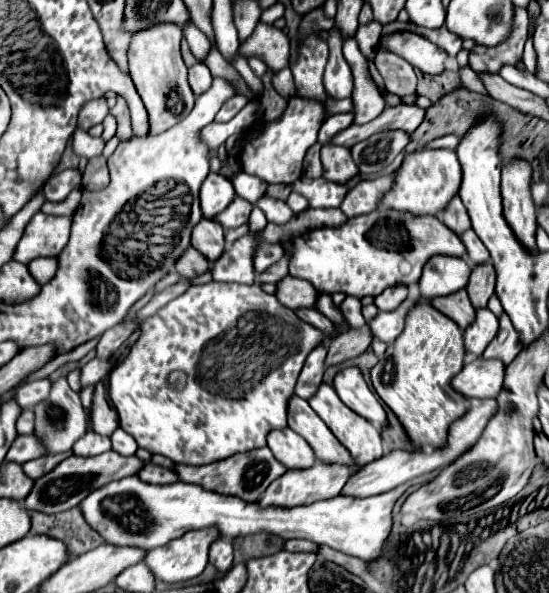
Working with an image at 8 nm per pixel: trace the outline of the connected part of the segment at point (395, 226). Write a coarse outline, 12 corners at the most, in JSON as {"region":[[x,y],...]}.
{"region":[[372,211],[294,237],[288,273],[333,294],[414,285],[466,257],[436,217]]}

